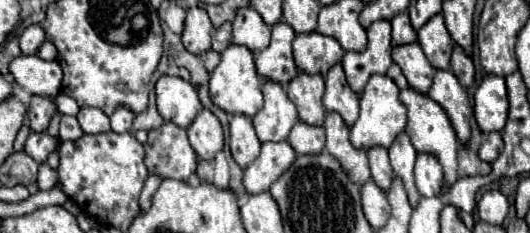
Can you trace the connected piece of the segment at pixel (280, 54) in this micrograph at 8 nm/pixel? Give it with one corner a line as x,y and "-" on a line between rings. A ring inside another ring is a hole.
277,22
273,26
271,44
255,54
257,72
265,78
277,80
279,84
287,84
293,76
297,76
297,66
291,54
291,42
295,38
295,30
287,22

